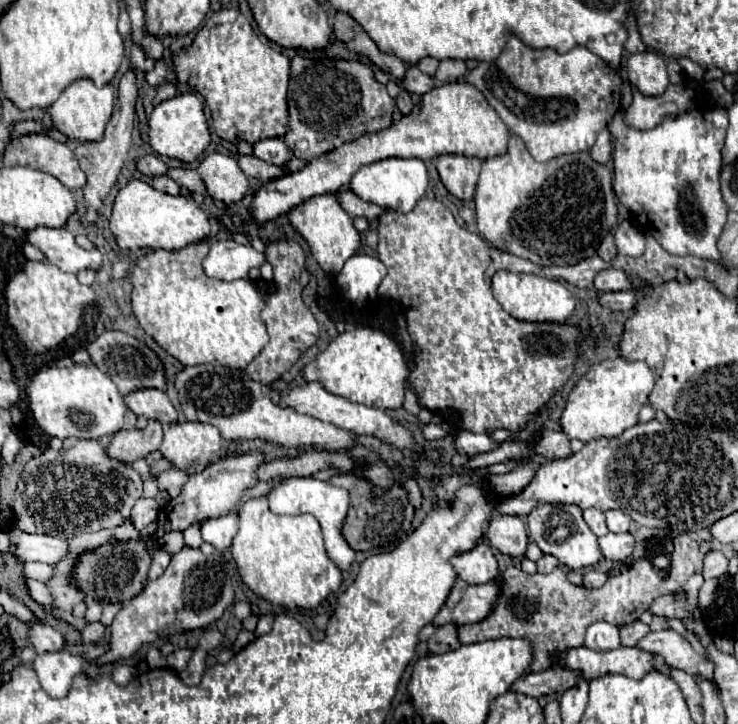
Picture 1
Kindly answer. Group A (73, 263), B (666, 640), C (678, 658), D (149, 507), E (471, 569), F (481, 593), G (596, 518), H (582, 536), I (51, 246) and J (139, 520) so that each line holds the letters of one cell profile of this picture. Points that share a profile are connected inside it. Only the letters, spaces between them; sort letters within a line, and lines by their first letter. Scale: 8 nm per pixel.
A I
B C
D J
E
F
G
H

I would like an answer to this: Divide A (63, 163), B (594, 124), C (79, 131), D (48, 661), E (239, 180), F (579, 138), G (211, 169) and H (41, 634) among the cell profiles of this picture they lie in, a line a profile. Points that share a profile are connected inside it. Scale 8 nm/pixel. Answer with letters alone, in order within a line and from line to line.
A
B F
C
D
E G
H

